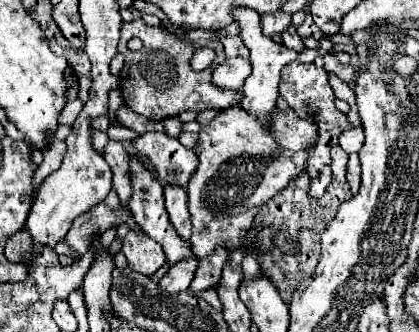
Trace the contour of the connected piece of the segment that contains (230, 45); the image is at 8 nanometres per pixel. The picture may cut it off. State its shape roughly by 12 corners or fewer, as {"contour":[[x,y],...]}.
{"contour":[[222,37],[228,57],[246,57],[238,37]]}

